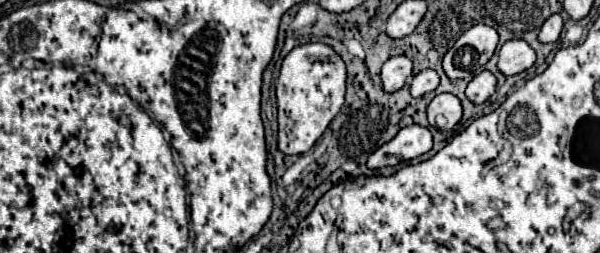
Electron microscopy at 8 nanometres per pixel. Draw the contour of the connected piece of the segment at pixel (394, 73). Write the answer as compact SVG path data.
M397 55L397 57L391 57L383 63L383 69L381 69L381 79L383 79L383 87L387 93L393 93L393 91L399 91L407 79L411 77L411 59L405 57L405 55Z

